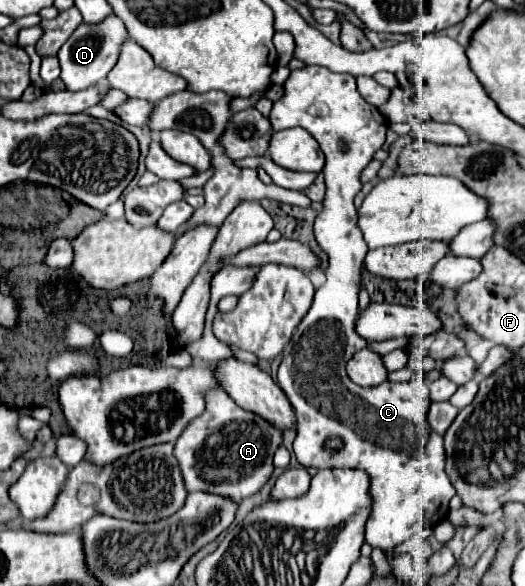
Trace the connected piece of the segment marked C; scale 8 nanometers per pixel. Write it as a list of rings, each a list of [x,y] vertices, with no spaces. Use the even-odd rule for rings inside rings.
[[[304,65],[300,69],[290,71],[290,77],[284,83],[284,97],[274,103],[270,121],[274,131],[290,129],[290,127],[304,127],[310,131],[316,141],[320,143],[326,165],[322,169],[326,179],[326,199],[324,211],[318,215],[314,223],[314,235],[320,247],[328,253],[330,263],[326,267],[326,283],[316,291],[314,301],[306,317],[300,321],[298,329],[294,331],[290,343],[282,353],[282,363],[278,367],[278,385],[290,399],[296,411],[296,441],[294,453],[304,467],[354,467],[366,469],[370,473],[370,493],[374,499],[372,515],[366,523],[366,543],[372,547],[382,549],[386,555],[406,539],[412,537],[416,525],[436,525],[448,515],[448,501],[456,495],[446,471],[444,471],[444,443],[442,437],[428,425],[428,407],[430,395],[424,383],[392,383],[386,381],[376,387],[360,387],[350,381],[346,375],[346,361],[352,357],[352,349],[362,349],[368,345],[356,333],[354,321],[358,319],[358,293],[362,287],[362,261],[368,253],[368,245],[362,239],[358,229],[358,213],[352,203],[354,195],[362,189],[360,173],[362,169],[374,159],[374,153],[386,141],[388,121],[378,113],[378,109],[362,99],[356,89],[356,79],[346,73],[334,73],[320,65]],[[334,435],[342,439],[342,447],[338,451],[326,451],[326,441]]]

